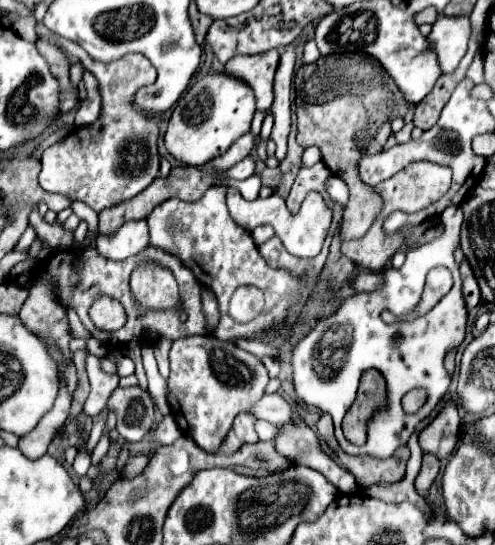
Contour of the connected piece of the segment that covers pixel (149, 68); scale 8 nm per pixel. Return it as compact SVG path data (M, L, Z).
M42 24L36 26L36 32L38 36L54 40L68 56L80 60L86 66L86 70L90 70L96 76L102 88L104 104L102 114L94 124L86 128L76 128L72 136L68 136L62 144L54 144L48 150L44 150L40 186L46 192L58 192L72 200L80 200L96 212L112 208L136 196L156 178L160 156L156 150L156 120L136 110L132 104L132 96L138 88L150 86L156 80L156 68L142 54L126 54L122 60L116 60L112 64L98 64L80 46L48 32Z

